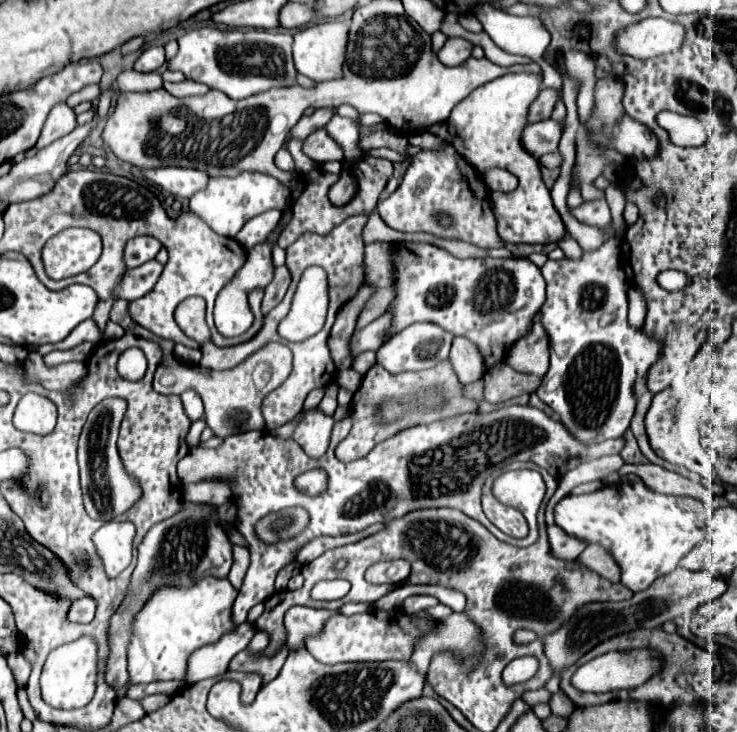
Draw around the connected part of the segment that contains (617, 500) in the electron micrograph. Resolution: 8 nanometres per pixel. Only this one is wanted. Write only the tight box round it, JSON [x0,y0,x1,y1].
[555,482,707,592]

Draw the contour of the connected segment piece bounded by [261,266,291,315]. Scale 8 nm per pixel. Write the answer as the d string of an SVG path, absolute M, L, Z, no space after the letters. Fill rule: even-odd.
M285 266L277 268L273 280L271 280L269 286L265 288L265 298L263 298L263 306L261 306L264 315L266 315L269 310L273 310L273 306L277 306L277 304L283 300L289 282L291 282L289 270L287 270Z

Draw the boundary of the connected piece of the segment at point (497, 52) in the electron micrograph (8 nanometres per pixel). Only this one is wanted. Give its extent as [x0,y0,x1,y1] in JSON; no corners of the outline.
[475,32,533,66]

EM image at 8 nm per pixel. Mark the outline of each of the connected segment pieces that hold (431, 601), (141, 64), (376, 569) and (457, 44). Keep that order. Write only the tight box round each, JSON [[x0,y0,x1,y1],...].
[[403,596,437,614],[135,46,165,72],[365,560,411,584],[437,36,473,66]]

